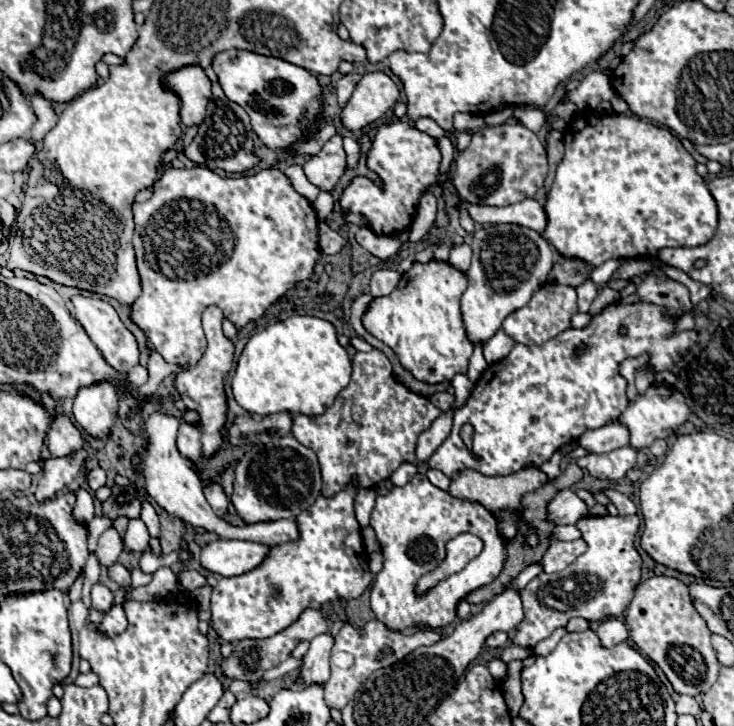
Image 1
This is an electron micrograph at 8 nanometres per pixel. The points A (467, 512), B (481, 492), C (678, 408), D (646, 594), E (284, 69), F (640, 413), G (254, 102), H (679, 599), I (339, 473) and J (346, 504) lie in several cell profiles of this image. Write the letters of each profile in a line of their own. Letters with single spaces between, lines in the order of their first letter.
A
B
C F
D H
E G
I
J

